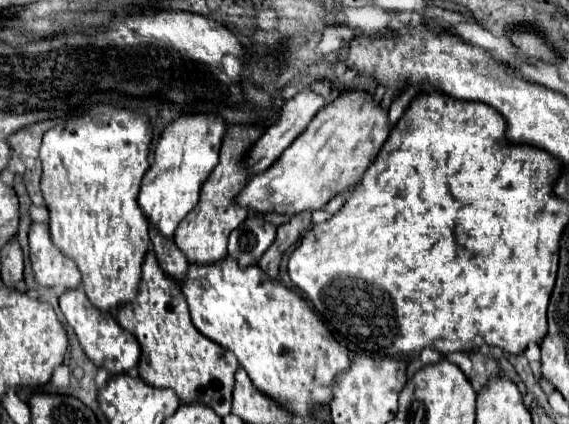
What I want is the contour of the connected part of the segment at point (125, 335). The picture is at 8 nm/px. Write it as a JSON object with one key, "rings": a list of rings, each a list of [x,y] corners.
{"rings":[[[81,286],[75,290],[65,290],[59,296],[59,306],[65,320],[75,330],[81,342],[81,348],[85,350],[85,354],[93,364],[97,364],[99,368],[107,368],[111,374],[125,374],[137,366],[141,356],[139,342],[133,338],[133,334],[129,334],[127,330],[121,330],[113,314],[103,314],[103,310],[95,310],[95,306],[87,302],[87,296],[83,294]]]}

